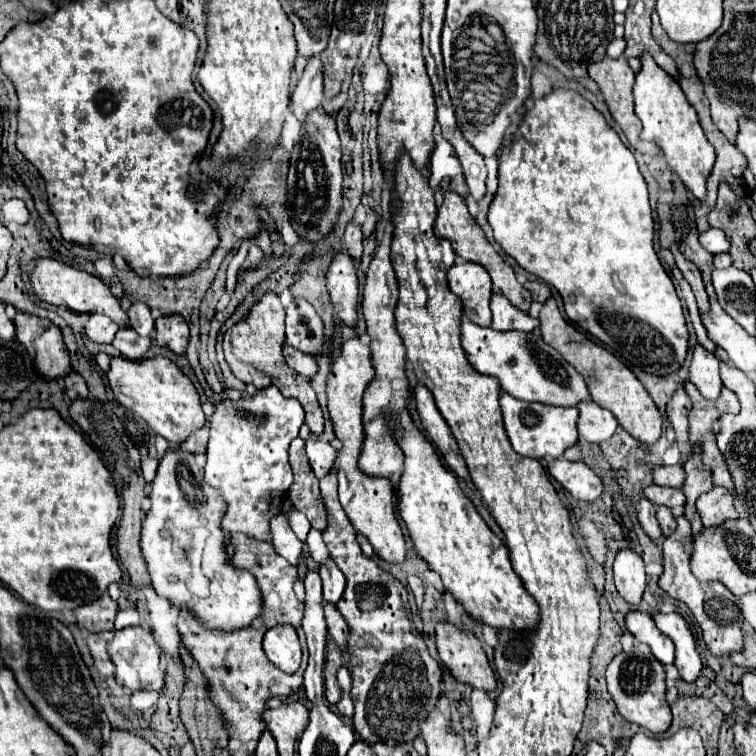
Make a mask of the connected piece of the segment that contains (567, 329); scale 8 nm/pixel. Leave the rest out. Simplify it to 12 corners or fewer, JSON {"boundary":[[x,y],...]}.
{"boundary":[[556,300],[540,310],[544,342],[586,380],[592,400],[642,444],[662,414],[636,374],[578,332]]}

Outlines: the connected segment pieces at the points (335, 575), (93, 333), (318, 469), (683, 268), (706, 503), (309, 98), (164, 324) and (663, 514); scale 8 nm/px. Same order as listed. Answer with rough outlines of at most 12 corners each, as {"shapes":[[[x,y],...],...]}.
{"shapes":[[[328,558],[320,566],[324,600],[336,604],[346,580]],[[90,314],[84,328],[92,342],[112,342],[120,330],[112,318]],[[306,440],[316,478],[330,472],[336,450],[324,440]],[[672,248],[676,266],[692,286],[700,314],[710,310],[700,270]],[[712,486],[696,508],[704,526],[738,518],[734,496]],[[312,56],[292,92],[294,114],[306,112],[322,102],[322,60]],[[184,316],[156,320],[156,344],[182,356],[188,346]],[[660,506],[656,512],[664,536],[676,530],[672,510]]]}

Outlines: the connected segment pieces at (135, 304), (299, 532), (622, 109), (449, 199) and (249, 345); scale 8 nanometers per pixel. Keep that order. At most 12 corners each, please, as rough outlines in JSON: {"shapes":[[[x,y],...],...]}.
{"shapes":[[[140,300],[128,308],[130,328],[140,336],[150,336],[154,318]],[[302,512],[290,516],[294,534],[304,542],[310,522]],[[626,58],[588,66],[610,114],[640,152],[642,124],[634,114],[634,72]],[[444,192],[434,222],[464,260],[488,270],[492,290],[528,312],[530,292],[486,240],[466,202]],[[274,292],[228,330],[232,354],[256,388],[296,398],[314,434],[316,394],[282,356],[284,306]]]}

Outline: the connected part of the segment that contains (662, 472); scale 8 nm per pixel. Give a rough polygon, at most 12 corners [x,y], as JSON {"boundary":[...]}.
{"boundary":[[654,468],[654,484],[680,488],[684,484],[684,468]]}

